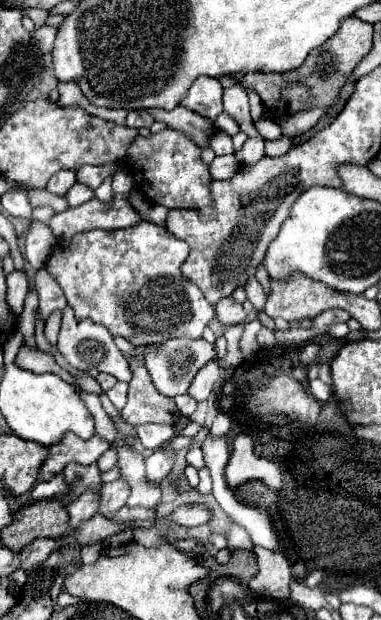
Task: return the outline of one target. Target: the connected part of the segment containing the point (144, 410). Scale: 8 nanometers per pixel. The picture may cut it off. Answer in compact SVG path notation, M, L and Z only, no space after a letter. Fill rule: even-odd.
M139 366L133 372L133 378L129 382L127 404L121 410L121 414L133 426L145 422L161 422L161 424L179 422L179 410L175 406L175 400L169 396L161 396L157 392L145 366Z

